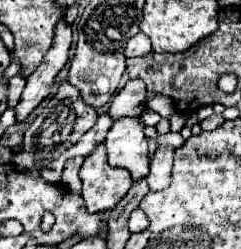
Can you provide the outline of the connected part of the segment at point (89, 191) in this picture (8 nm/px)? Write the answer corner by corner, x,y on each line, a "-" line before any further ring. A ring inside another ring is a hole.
99,143
93,153
85,157
79,177
83,181
81,195
89,213
113,209
133,183
127,171
109,165
105,155
105,143

